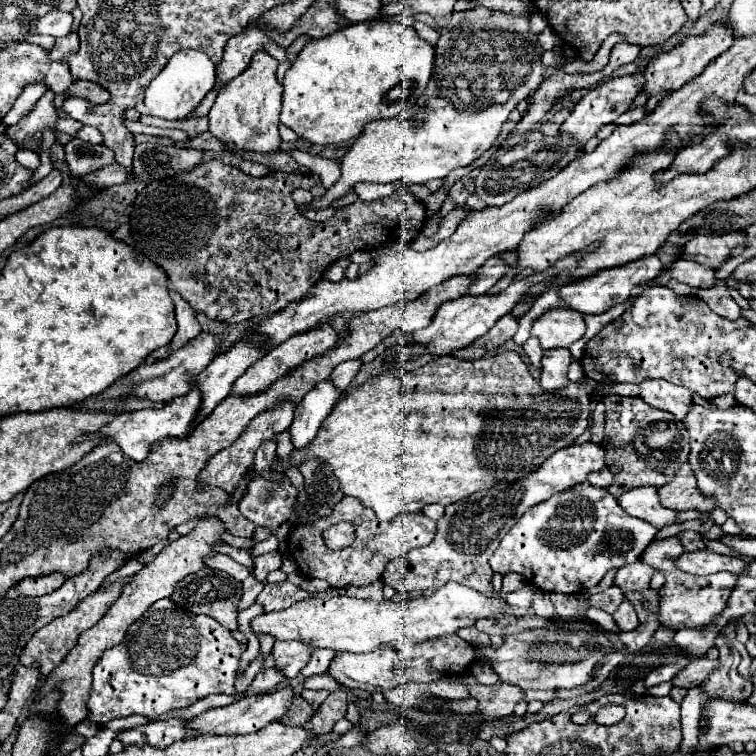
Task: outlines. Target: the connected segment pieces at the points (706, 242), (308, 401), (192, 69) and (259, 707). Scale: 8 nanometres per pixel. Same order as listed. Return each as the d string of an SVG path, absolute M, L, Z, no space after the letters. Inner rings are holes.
M730 232L730 234L722 234L722 236L694 236L682 250L682 256L686 260L694 260L700 262L704 266L710 268L718 268L720 264L724 264L732 250L738 246L744 246L746 242L746 232Z
M324 380L314 386L312 392L304 396L304 400L294 410L292 426L288 428L292 444L296 450L310 444L324 422L324 418L330 414L330 408L338 400L340 392L330 384L330 380Z
M180 50L172 56L172 60L168 60L166 68L146 88L144 104L156 118L182 120L204 100L204 96L214 88L214 84L216 84L216 66L212 64L212 60L208 60L204 52Z
M282 686L276 692L266 692L250 698L240 698L230 706L224 708L212 708L192 720L192 728L196 728L200 734L252 734L262 730L274 720L280 720L292 706L294 690L290 686Z

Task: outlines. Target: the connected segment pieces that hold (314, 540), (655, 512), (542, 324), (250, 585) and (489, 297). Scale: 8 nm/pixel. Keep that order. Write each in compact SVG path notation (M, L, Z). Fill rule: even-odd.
M344 496L332 510L332 514L326 518L320 518L312 525L296 526L290 533L289 548L292 558L306 576L310 578L322 578L332 588L344 588L344 586L366 586L378 580L390 560L396 560L404 554L408 554L414 548L422 548L428 542L432 542L436 534L436 524L430 518L424 518L422 514L400 514L390 522L380 522L372 508L366 508L360 500ZM338 522L352 522L356 526L356 542L350 548L344 548L340 552L332 552L322 544L322 532Z
M642 486L642 488L630 490L628 494L622 494L618 498L618 502L620 502L620 506L624 506L624 510L630 516L642 518L642 520L654 524L658 530L662 530L664 526L672 526L672 524L680 526L678 518L676 518L678 512L664 508L660 504L654 486Z
M550 308L532 322L532 336L536 336L540 340L540 346L544 350L560 348L560 346L568 348L570 344L580 340L584 334L586 334L586 324L584 324L582 314L576 310L568 310L568 308Z
M250 570L248 578L246 578L246 580L244 580L242 584L243 594L238 604L239 612L250 607L264 588L264 584L256 580L255 576L252 573L252 570Z
M534 274L534 276L526 276L522 280L514 280L510 282L510 286L498 294L482 294L482 296L460 296L456 300L448 300L442 302L436 318L432 320L430 326L426 326L424 330L418 330L414 336L414 342L418 344L426 344L428 348L432 348L432 354L442 356L442 354L450 354L456 348L464 348L468 344L472 344L476 338L484 336L498 318L502 318L504 314L512 312L512 308L520 302L520 298L532 288L532 284L538 284L542 280L542 276Z

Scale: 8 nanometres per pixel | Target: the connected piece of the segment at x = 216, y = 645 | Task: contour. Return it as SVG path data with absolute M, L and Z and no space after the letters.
M162 598L130 626L128 638L106 650L94 666L88 720L106 724L130 714L156 720L210 694L234 694L234 680L244 650L246 644L236 640L220 622L180 610L170 598Z

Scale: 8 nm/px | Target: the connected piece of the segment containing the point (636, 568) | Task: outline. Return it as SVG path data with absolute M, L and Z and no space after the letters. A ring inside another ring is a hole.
M638 560L634 564L618 568L614 584L620 586L622 592L628 592L628 590L648 590L652 574L654 574L654 568L648 566L642 560Z

